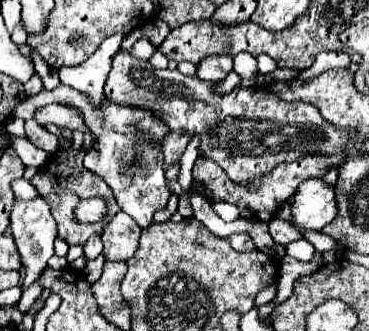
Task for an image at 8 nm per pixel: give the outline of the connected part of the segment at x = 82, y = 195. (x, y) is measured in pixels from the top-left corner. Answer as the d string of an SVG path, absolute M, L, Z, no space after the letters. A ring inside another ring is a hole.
M85 146L81 148L79 154L75 156L69 156L67 160L57 160L57 156L53 156L53 160L47 160L45 166L37 168L37 178L31 180L31 184L35 186L35 190L39 192L41 198L47 200L47 204L51 206L51 216L55 218L57 222L57 230L59 230L59 238L65 240L69 246L73 244L85 244L89 236L93 234L101 234L101 230L107 226L107 218L103 222L97 222L97 224L77 224L73 220L73 208L77 206L79 200L85 200L85 198L93 198L93 196L101 196L107 200L107 208L109 208L109 214L111 218L119 212L119 206L113 198L113 192L109 190L109 186L105 184L105 180L101 176L95 176L91 172L87 172L83 168L83 156L85 156Z

